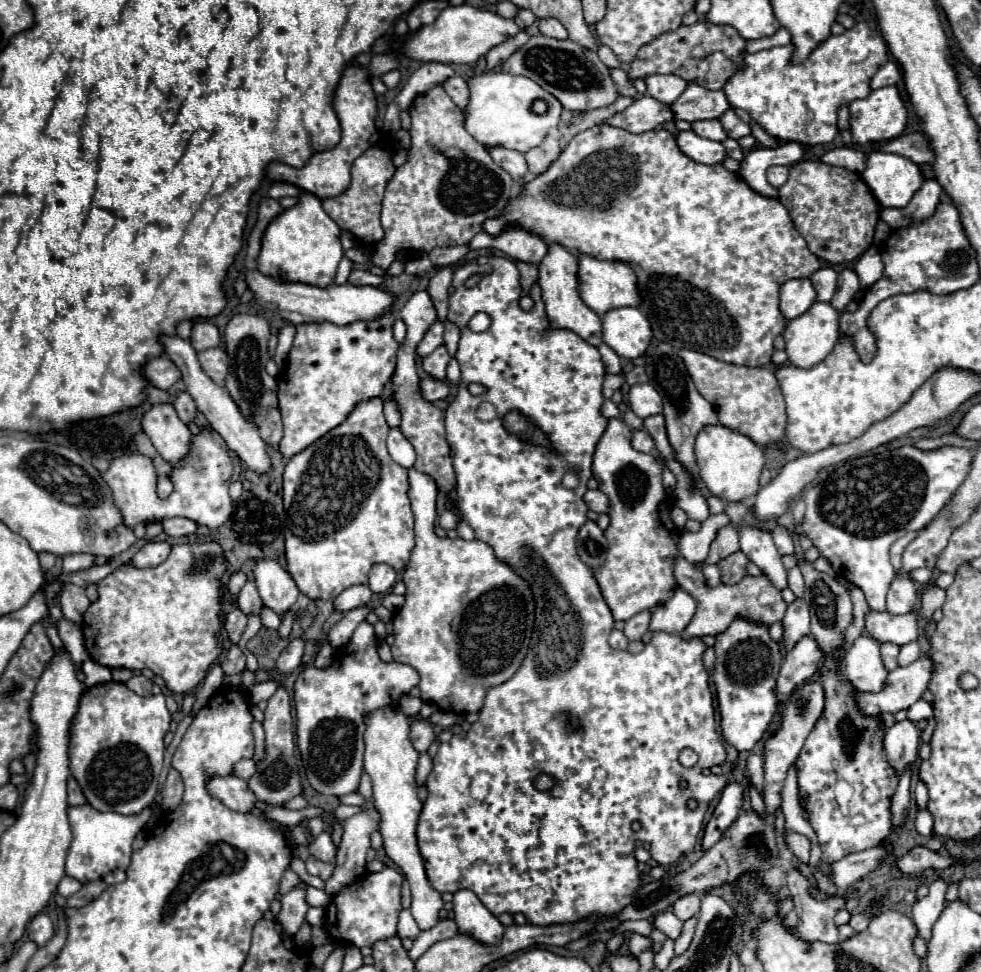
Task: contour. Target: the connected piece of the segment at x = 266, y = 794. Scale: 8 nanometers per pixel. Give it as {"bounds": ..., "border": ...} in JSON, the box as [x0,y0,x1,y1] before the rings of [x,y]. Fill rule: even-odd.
{"bounds":[247,686,301,806],"border":[[[279,686],[277,692],[269,698],[267,710],[265,710],[265,760],[257,764],[257,774],[247,782],[249,788],[255,792],[255,796],[271,806],[279,806],[293,796],[301,794],[301,768],[299,760],[295,756],[295,744],[293,744],[293,718],[291,718],[291,700],[285,686]]]}

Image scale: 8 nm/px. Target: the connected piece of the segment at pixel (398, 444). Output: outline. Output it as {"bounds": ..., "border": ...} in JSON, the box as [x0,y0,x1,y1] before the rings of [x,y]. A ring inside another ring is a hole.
{"bounds":[387,428,415,468],"border":[[[393,428],[389,432],[389,438],[387,438],[387,450],[391,454],[391,458],[405,466],[405,468],[411,468],[415,464],[415,448],[409,444],[409,440],[405,440],[405,436],[401,436],[401,430],[399,428]]]}

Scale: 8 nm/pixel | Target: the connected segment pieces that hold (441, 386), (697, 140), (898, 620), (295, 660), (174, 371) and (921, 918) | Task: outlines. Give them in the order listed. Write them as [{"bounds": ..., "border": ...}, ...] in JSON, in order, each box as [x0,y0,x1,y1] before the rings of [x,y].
[{"bounds":[421,378,449,402],"border":[[[423,378],[421,380],[421,394],[425,396],[425,400],[435,402],[435,400],[443,400],[449,394],[449,386],[445,382],[439,382],[435,378]]]},{"bounds":[677,130,727,164],"border":[[[693,130],[679,132],[677,144],[685,156],[689,156],[691,160],[701,162],[701,164],[721,164],[727,158],[727,152],[721,142],[701,138]]]},{"bounds":[865,612,919,646],"border":[[[869,612],[865,618],[865,628],[877,642],[891,642],[897,646],[909,644],[919,636],[919,618],[915,612],[893,616],[889,612]]]},{"bounds":[277,638,305,674],"border":[[[293,638],[289,640],[287,648],[281,652],[279,660],[277,660],[277,670],[281,674],[289,674],[293,672],[295,668],[299,668],[301,664],[301,656],[303,656],[303,646],[305,646],[305,640],[303,638]]]},{"bounds":[145,356,181,388],"border":[[[159,356],[155,360],[151,360],[145,366],[145,378],[157,386],[157,388],[171,388],[177,380],[181,380],[181,370],[167,358],[167,356]]]},{"bounds":[913,880,947,940],"border":[[[935,880],[929,886],[929,894],[913,904],[913,920],[919,930],[919,936],[925,940],[931,938],[931,928],[945,908],[945,892],[947,892],[947,882]]]}]

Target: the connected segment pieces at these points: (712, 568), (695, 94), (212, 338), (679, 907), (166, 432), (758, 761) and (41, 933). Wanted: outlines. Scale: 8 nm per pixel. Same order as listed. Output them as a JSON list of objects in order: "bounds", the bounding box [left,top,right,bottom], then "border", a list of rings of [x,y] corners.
[{"bounds":[702,565,721,588],"border":[[[706,565],[702,572],[709,587],[714,588],[721,583],[721,572],[717,565]]]},{"bounds":[671,84,731,122],"border":[[[689,84],[687,90],[671,104],[675,112],[675,120],[687,120],[687,122],[697,122],[697,120],[711,120],[711,118],[721,118],[723,112],[731,108],[727,102],[727,96],[723,90],[707,90],[699,84]]]},{"bounds":[191,322,221,352],"border":[[[195,322],[193,332],[191,332],[191,344],[197,352],[209,350],[209,348],[219,348],[221,346],[221,334],[217,326],[211,322]]]},{"bounds":[673,892,703,920],"border":[[[691,892],[691,894],[681,896],[681,900],[677,900],[677,902],[673,904],[673,912],[677,914],[677,918],[687,920],[687,918],[695,916],[695,914],[699,912],[701,896],[703,896],[703,894],[699,894],[699,892]]]},{"bounds":[143,404,193,466],"border":[[[171,404],[153,406],[143,416],[143,432],[149,436],[157,452],[171,464],[177,466],[189,456],[189,444],[193,440],[191,430],[179,420]]]},{"bounds":[747,754,765,794],"border":[[[751,754],[747,760],[747,772],[749,772],[749,780],[751,784],[757,788],[757,792],[761,794],[761,788],[765,784],[763,780],[763,758],[759,754]]]},{"bounds":[27,914,55,946],"border":[[[37,914],[27,928],[29,938],[37,944],[37,946],[45,946],[49,942],[49,938],[55,934],[55,928],[51,924],[51,918],[47,914]]]}]

